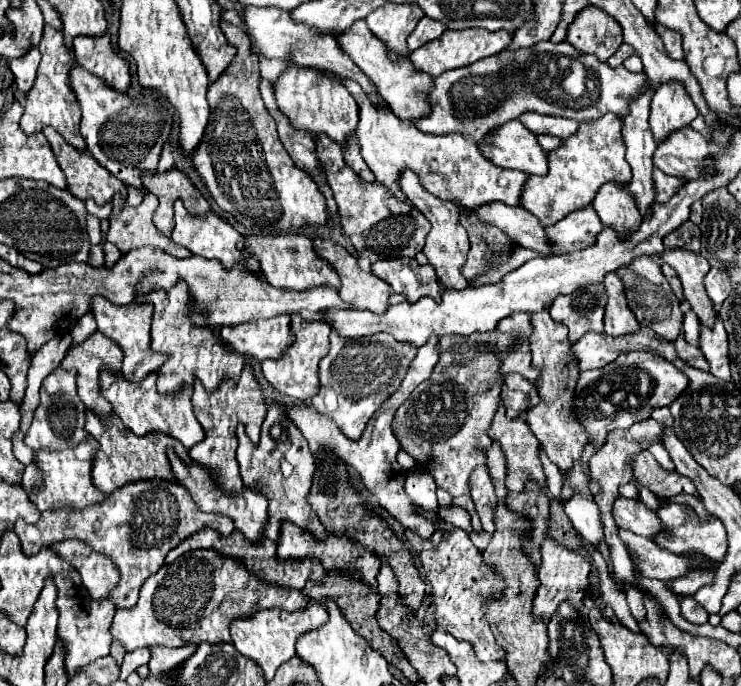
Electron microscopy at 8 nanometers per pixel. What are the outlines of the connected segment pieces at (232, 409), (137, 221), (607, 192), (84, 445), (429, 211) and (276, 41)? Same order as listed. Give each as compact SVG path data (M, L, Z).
M250 363L244 365L238 383L222 383L222 387L218 387L218 391L212 391L208 395L208 399L200 399L200 383L194 383L194 395L192 395L194 415L206 431L206 439L202 439L202 443L196 443L190 449L190 457L196 463L208 467L212 477L226 491L234 491L234 493L242 491L240 467L238 467L238 461L236 461L236 449L238 449L236 425L244 423L246 431L248 431L248 437L252 437L252 441L258 443L260 425L262 425L262 419L268 411L268 407L266 407L266 403L262 403L262 399L264 399L264 395L262 395L262 389L260 389L260 385L254 377L254 367Z
M146 193L144 201L138 207L124 205L118 215L112 215L106 239L110 243L114 243L122 255L126 251L132 251L132 249L138 249L144 245L152 245L174 257L192 255L186 247L176 245L174 241L170 241L164 233L160 233L154 227L152 215L156 211L156 203L158 203L158 197Z
M606 183L596 199L592 201L598 217L606 227L618 231L620 239L628 239L630 233L638 231L642 223L642 215L636 209L636 203L626 187L616 187L614 183Z
M88 437L78 447L68 447L66 451L50 451L50 449L36 451L34 461L42 471L42 487L30 491L30 501L40 511L62 509L62 507L84 509L92 503L100 503L106 495L102 495L102 491L98 491L92 481L92 457L96 449L98 443L92 437Z
M404 171L402 177L400 177L400 187L402 191L406 193L406 197L414 203L414 207L418 207L418 211L422 211L426 215L426 219L432 223L432 231L428 233L426 237L426 245L424 245L424 255L428 257L428 261L434 265L434 269L438 271L438 277L440 277L440 283L444 289L466 289L468 287L468 281L462 277L460 273L460 267L464 265L466 261L466 255L468 255L468 235L466 235L466 229L458 223L458 217L460 213L468 213L466 209L460 209L456 207L452 201L442 201L434 195L430 195L418 181L416 173L412 171Z
M246 7L244 23L248 27L248 35L252 39L254 51L260 56L261 77L275 82L286 68L286 59L294 59L298 65L318 67L318 69L330 71L334 75L354 79L356 83L360 83L360 87L366 91L366 95L370 95L370 101L376 107L380 107L380 105L388 107L388 103L372 87L370 79L366 79L366 75L356 67L356 63L340 49L334 35L318 35L318 31L314 31L314 27L306 27L304 23L294 23L294 19L290 19L290 13L282 11L278 7Z

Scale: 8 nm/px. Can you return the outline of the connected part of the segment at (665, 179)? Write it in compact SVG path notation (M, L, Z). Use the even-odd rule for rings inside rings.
M654 169L654 185L656 185L656 201L658 203L666 203L666 201L670 201L672 195L676 195L680 191L684 181Z

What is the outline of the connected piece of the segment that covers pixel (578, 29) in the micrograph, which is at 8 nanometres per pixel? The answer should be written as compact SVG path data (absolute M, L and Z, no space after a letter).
M590 5L570 23L566 41L582 53L592 53L600 61L608 61L622 45L622 29L602 9Z

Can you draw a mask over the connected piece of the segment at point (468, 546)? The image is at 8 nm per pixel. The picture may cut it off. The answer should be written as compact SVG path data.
M456 527L448 533L442 545L434 547L430 539L422 539L414 535L414 531L406 531L406 543L412 551L418 551L424 579L432 585L432 605L436 607L438 625L452 633L458 641L472 643L480 661L502 661L506 649L496 645L494 633L486 623L486 615L482 615L482 603L486 603L492 593L502 595L502 577L494 575L492 567L486 567L486 563L482 561L482 553L472 545L468 533Z

